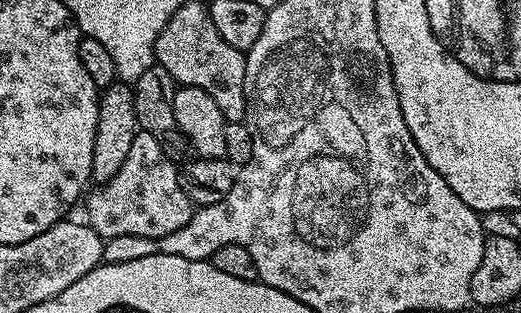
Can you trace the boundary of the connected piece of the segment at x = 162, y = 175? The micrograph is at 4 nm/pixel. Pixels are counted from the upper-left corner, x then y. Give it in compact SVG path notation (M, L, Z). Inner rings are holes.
M138 130L135 141L131 141L127 161L123 161L115 177L88 192L89 200L88 195L84 200L85 211L89 214L87 223L102 240L128 235L152 239L172 237L175 229L185 229L187 221L191 221L195 205L179 185L178 164L165 156L161 143L158 136Z

